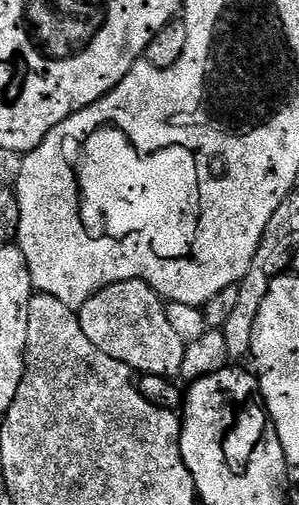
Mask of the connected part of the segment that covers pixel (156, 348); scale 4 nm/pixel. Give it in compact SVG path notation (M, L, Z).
M126 280L96 292L78 310L82 331L90 343L112 359L130 365L139 374L179 378L185 343L168 322L163 299L142 280Z

